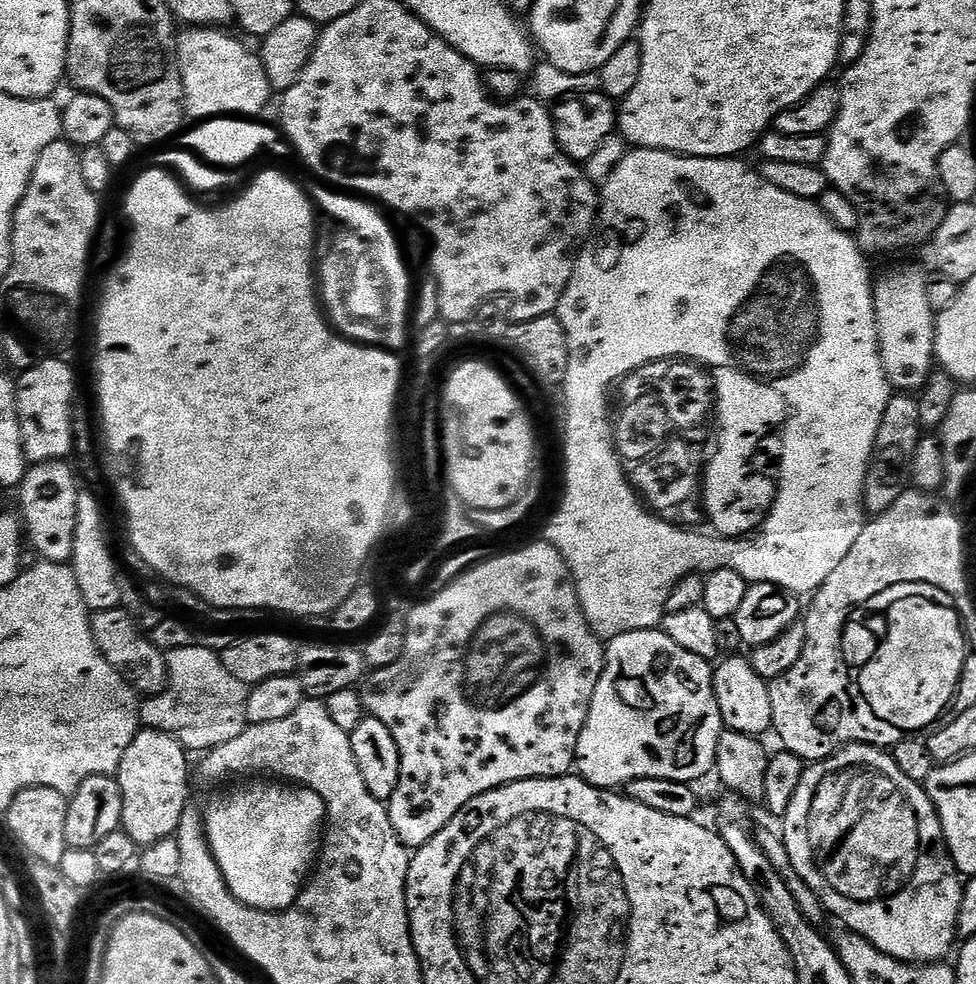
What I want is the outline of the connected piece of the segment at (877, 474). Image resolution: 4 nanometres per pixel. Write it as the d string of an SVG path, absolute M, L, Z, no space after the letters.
M892 394L886 402L886 414L882 414L882 426L878 426L878 438L874 438L874 450L868 463L864 483L864 511L879 514L890 510L903 492L909 491L912 479L912 463L922 435L918 418L918 399L912 394Z

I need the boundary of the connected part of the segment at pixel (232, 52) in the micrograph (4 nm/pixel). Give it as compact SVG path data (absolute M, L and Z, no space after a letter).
M192 26L187 30L181 31L178 36L176 45L176 59L180 61L180 77L182 78L182 86L184 87L184 111L192 120L198 116L205 116L208 112L228 112L228 108L236 108L236 112L251 112L254 117L259 117L261 111L268 104L268 99L274 96L274 90L270 86L270 82L266 78L266 70L262 66L259 55L255 51L252 52L239 40L236 36L231 36L228 30L220 26Z

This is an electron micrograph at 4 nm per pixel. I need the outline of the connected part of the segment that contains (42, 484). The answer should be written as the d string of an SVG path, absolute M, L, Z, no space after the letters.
M51 460L31 465L18 487L20 493L18 512L22 517L22 528L31 551L33 548L40 560L67 564L72 559L78 498L82 491L81 485L76 485L76 480L78 481L78 472L71 463Z

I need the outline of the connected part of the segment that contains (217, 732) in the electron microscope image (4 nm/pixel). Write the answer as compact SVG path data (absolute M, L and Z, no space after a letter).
M197 646L183 648L167 653L168 657L168 685L157 696L149 696L140 706L140 723L144 728L153 728L159 732L165 732L174 737L189 753L207 753L209 748L222 746L222 742L231 742L238 738L242 730L248 727L248 715L246 714L246 702L250 691L249 685L238 682L226 666L222 666L220 652L211 652L208 648Z

